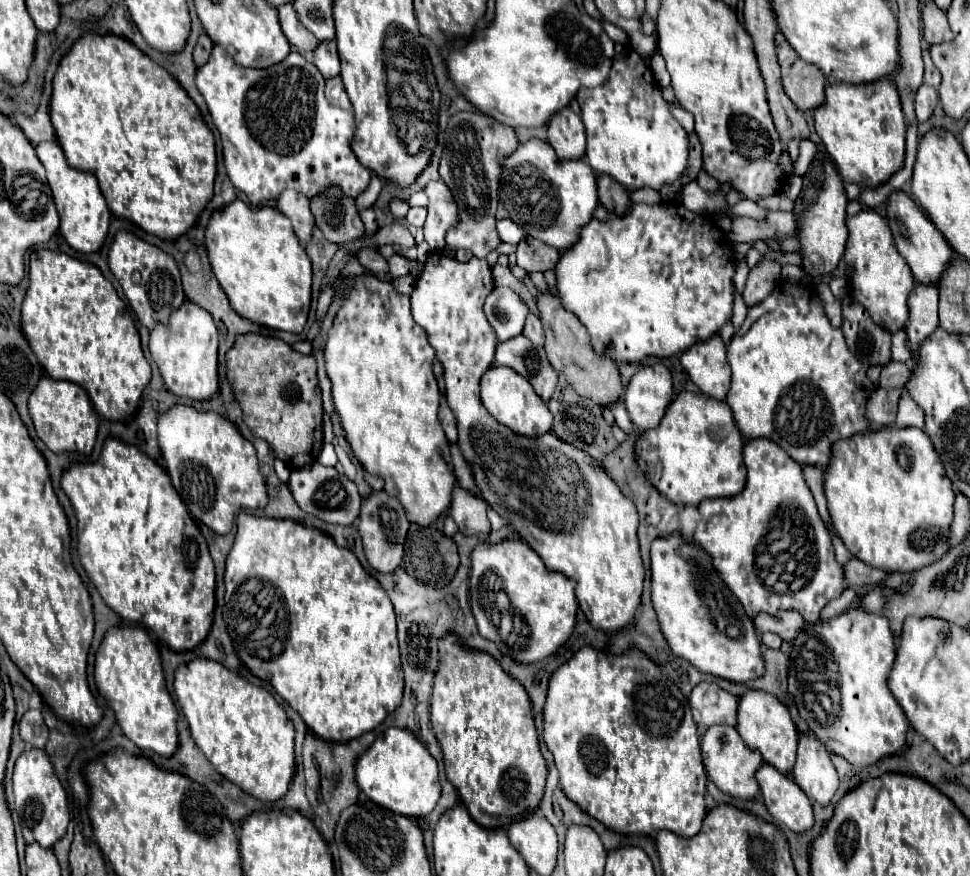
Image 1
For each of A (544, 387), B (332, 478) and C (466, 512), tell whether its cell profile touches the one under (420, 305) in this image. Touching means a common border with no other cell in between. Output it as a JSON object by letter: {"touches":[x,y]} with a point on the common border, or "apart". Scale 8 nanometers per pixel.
{"A":{"touches":[494,353]},"B":"apart","C":{"touches":[482,500]}}

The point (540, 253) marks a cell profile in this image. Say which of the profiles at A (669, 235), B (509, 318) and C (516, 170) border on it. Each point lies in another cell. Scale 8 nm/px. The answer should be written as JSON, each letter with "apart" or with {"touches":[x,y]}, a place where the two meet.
{"A":{"touches":[557,260]},"B":"apart","C":{"touches":[543,241]}}

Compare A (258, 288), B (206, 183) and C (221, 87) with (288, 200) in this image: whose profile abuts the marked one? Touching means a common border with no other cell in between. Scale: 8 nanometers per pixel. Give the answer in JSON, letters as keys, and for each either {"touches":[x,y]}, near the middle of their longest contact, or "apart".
{"A":{"touches":[290,224]},"B":"apart","C":{"touches":[293,190]}}

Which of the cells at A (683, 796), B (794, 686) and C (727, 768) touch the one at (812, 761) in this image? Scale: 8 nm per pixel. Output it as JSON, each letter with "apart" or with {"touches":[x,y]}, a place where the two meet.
{"A":"apart","B":{"touches":[820,741]},"C":"apart"}

